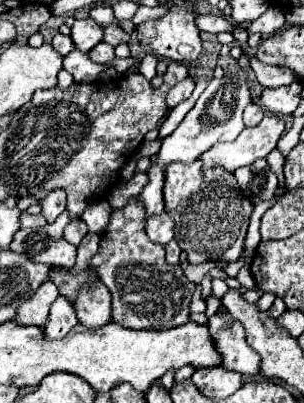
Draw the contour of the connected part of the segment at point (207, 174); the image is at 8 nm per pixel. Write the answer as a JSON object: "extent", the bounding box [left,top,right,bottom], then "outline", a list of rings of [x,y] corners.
{"extent":[163,161,253,263],"outline":[[[199,161],[189,163],[189,165],[173,163],[171,167],[167,167],[167,179],[165,179],[163,193],[165,193],[165,211],[175,221],[175,241],[189,255],[189,263],[201,263],[201,261],[213,261],[213,259],[237,261],[241,257],[253,205],[239,191],[233,173],[223,171],[223,167],[203,171],[199,167]]]}

